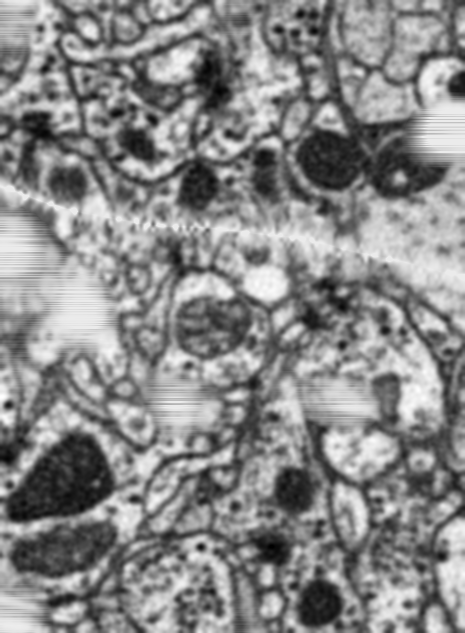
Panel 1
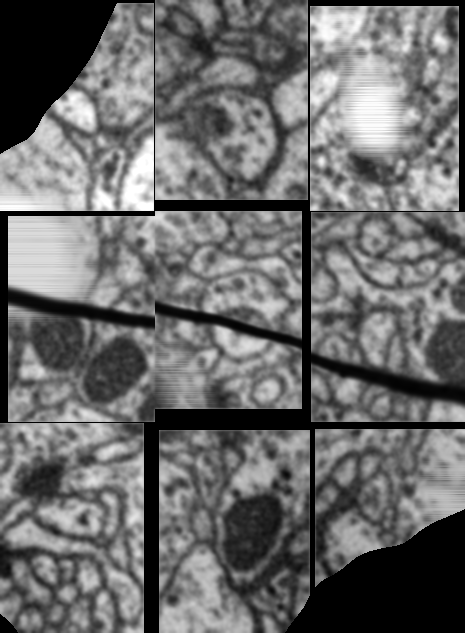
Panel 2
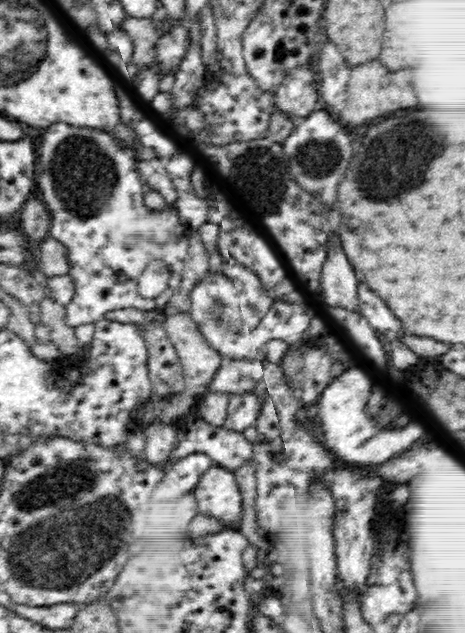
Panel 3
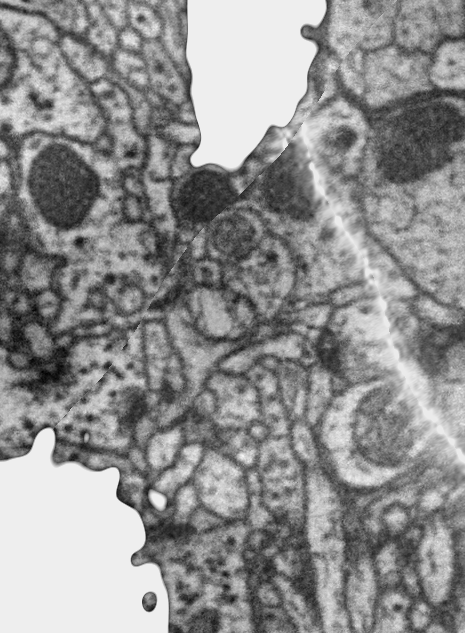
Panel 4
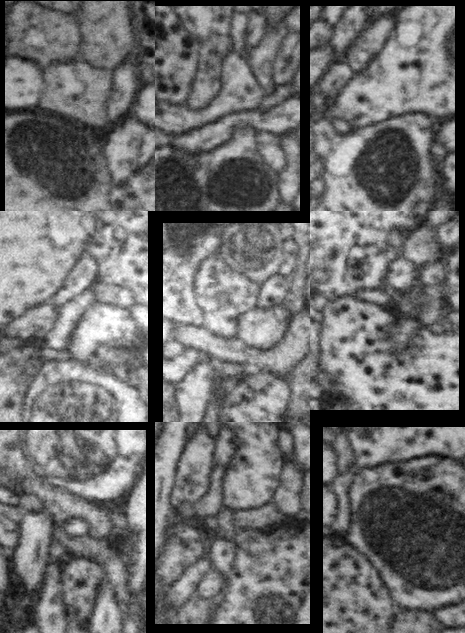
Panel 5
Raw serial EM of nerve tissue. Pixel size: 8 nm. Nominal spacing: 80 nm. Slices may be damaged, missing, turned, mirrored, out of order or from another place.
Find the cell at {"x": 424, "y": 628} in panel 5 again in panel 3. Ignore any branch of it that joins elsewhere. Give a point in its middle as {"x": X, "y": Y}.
{"x": 97, "y": 625}

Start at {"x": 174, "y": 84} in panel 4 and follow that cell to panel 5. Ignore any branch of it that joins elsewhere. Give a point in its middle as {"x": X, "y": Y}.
{"x": 292, "y": 47}

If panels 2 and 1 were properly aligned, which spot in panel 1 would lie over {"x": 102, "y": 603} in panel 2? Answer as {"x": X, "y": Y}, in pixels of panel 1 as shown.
{"x": 93, "y": 23}

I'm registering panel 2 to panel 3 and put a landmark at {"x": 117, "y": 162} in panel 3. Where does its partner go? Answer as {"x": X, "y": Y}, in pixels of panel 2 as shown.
{"x": 217, "y": 518}

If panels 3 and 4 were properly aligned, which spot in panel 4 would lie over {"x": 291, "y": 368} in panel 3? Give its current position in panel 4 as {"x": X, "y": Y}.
{"x": 295, "y": 389}

